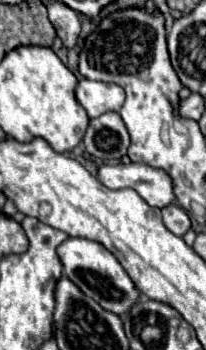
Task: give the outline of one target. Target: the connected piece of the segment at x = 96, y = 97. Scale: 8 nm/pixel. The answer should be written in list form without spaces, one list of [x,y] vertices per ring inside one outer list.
[[[86,78],[78,82],[76,98],[90,118],[98,118],[106,112],[120,112],[124,104],[122,88],[118,88],[116,84],[104,84]]]

